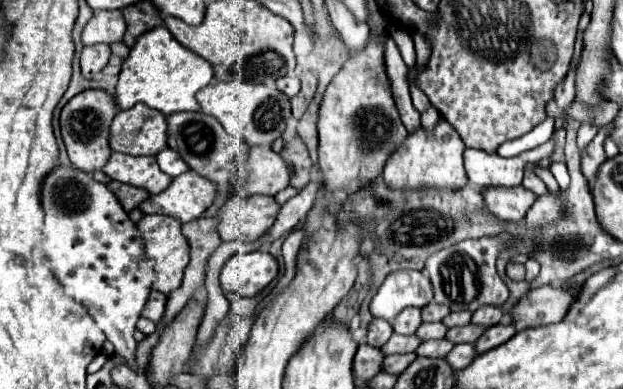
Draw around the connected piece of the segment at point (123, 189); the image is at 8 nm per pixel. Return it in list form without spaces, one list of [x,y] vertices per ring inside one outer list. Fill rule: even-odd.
[[[111,181],[111,183],[109,183],[109,189],[117,195],[117,199],[121,201],[121,205],[123,205],[123,209],[125,209],[127,213],[129,213],[131,209],[139,207],[139,205],[149,197],[147,191],[143,191],[143,189],[139,189],[139,187],[131,187],[131,185],[119,183],[119,181]]]

